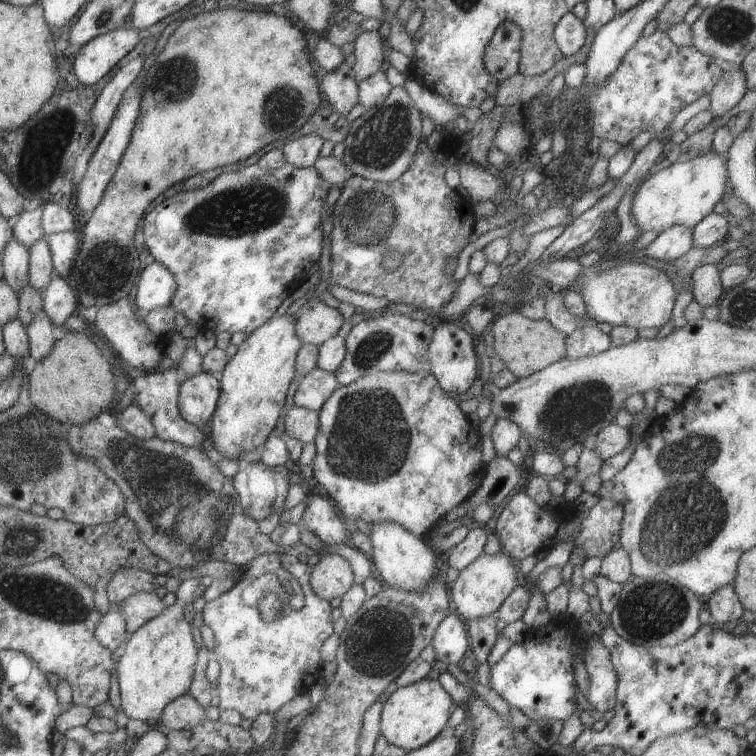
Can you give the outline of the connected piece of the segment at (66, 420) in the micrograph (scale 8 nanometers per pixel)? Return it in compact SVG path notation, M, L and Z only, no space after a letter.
M65 332L65 337L52 345L48 356L34 362L26 376L32 406L54 423L81 425L106 410L113 398L113 374L101 352L85 334Z

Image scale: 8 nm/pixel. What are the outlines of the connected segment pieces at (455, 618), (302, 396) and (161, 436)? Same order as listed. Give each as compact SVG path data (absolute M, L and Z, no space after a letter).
M449 613L439 622L430 643L436 660L445 665L461 664L464 653L469 650L468 635L463 623L458 614L454 613Z
M316 367L298 382L294 405L318 412L339 386L335 373Z
M171 366L167 370L159 370L159 368L149 371L145 374L145 382L147 385L141 392L135 391L135 396L127 402L138 407L151 422L154 429L154 437L161 441L170 441L179 447L201 448L200 445L204 441L201 429L197 429L194 425L187 423L179 415L178 410L178 391L182 384L179 374L176 372L177 367Z

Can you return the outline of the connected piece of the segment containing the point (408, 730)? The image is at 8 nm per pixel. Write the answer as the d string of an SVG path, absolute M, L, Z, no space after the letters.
M428 677L418 682L398 687L382 704L380 713L380 734L389 744L406 752L428 744L447 725L453 701L439 685L438 680Z

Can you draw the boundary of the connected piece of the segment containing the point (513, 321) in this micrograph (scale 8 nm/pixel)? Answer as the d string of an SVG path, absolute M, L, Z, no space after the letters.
M516 310L495 318L491 326L492 329L487 333L492 336L494 352L515 379L530 376L533 372L566 357L566 337L553 328L546 319L530 320Z

